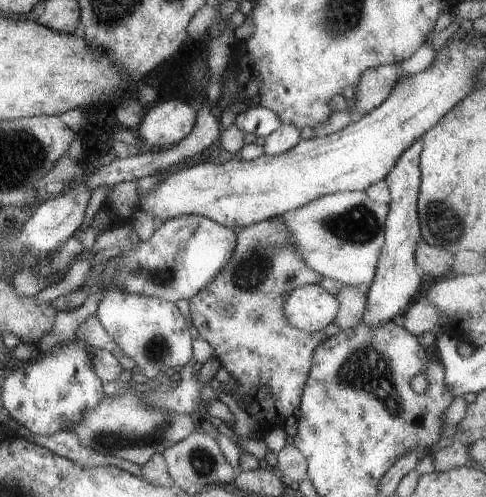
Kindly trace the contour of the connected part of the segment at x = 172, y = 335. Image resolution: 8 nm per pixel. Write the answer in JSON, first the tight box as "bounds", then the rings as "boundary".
{"bounds":[95,287,191,378],"boundary":[[[109,287],[100,298],[95,315],[108,335],[121,347],[123,354],[133,360],[133,370],[147,378],[158,374],[165,376],[172,368],[184,366],[191,358],[189,327],[175,303]]]}

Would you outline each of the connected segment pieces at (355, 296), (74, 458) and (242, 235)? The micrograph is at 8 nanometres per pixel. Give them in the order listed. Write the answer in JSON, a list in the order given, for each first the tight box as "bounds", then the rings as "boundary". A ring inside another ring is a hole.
[{"bounds":[333,285,366,330],"boundary":[[[341,285],[337,289],[336,299],[339,308],[333,324],[339,330],[348,329],[361,322],[362,314],[366,305],[365,290],[352,285]]]},{"bounds":[29,431,141,477],"boundary":[[[55,431],[50,435],[33,435],[31,432],[29,442],[45,447],[57,456],[66,458],[79,466],[112,466],[132,474],[134,477],[141,476],[141,468],[136,464],[127,462],[119,457],[104,455],[94,450],[85,448],[73,433],[67,431]]]},{"bounds":[188,217,327,427],"boundary":[[[279,217],[237,228],[236,231],[236,243],[229,260],[208,285],[188,298],[190,318],[198,337],[214,350],[215,358],[221,361],[221,366],[236,383],[232,396],[236,403],[244,402],[244,407],[240,409],[260,427],[282,427],[285,418],[293,415],[293,410],[299,406],[313,351],[327,338],[323,331],[307,334],[294,329],[286,321],[282,306],[295,287],[317,284],[323,277],[308,269],[302,258],[298,257],[290,241],[290,234],[286,233]]]}]

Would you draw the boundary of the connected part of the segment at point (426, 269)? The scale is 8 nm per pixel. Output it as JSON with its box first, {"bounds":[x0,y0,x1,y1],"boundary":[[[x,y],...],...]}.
{"bounds":[414,238,454,280],"boundary":[[[422,238],[416,244],[414,259],[419,270],[435,280],[451,275],[454,255],[427,244]]]}

